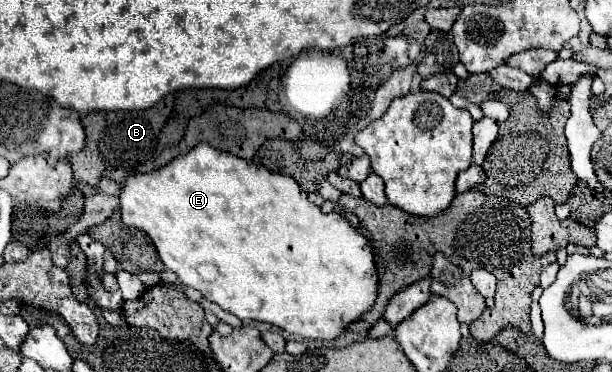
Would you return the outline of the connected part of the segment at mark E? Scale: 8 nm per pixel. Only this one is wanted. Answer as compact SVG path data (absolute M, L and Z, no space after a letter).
M204 142L198 144L188 154L174 158L172 162L168 162L160 170L130 176L122 188L122 194L120 194L120 208L122 208L122 222L126 226L136 226L136 228L144 230L152 238L152 242L160 254L160 260L164 262L166 268L170 268L178 276L178 280L182 284L196 288L204 298L216 302L220 308L228 310L230 314L238 316L240 320L270 322L270 324L274 324L274 326L278 326L290 334L298 334L298 336L312 338L312 340L332 342L338 336L342 336L352 322L360 320L362 314L370 312L374 302L376 302L378 274L376 274L376 266L374 266L372 246L368 244L364 234L360 234L356 228L352 228L350 222L340 212L334 210L334 212L324 214L316 204L312 204L308 200L308 194L304 194L300 190L300 186L296 184L294 178L270 172L264 166L250 164L238 156L214 150L210 144L204 144Z

